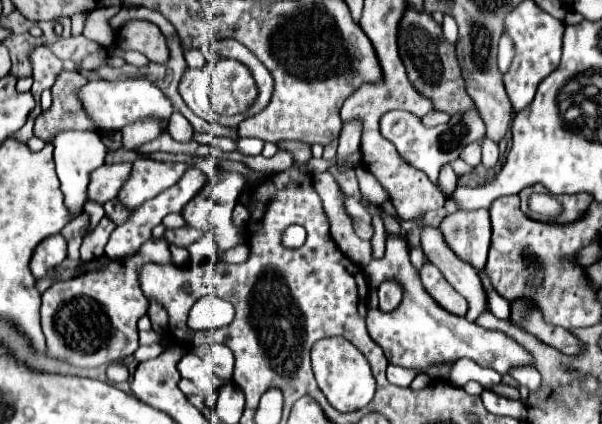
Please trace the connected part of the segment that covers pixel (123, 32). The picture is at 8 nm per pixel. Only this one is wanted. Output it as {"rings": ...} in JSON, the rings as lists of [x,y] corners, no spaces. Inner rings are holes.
{"rings":[[[128,21],[116,33],[116,47],[122,51],[140,51],[152,63],[168,61],[168,45],[160,29],[150,21]]]}

